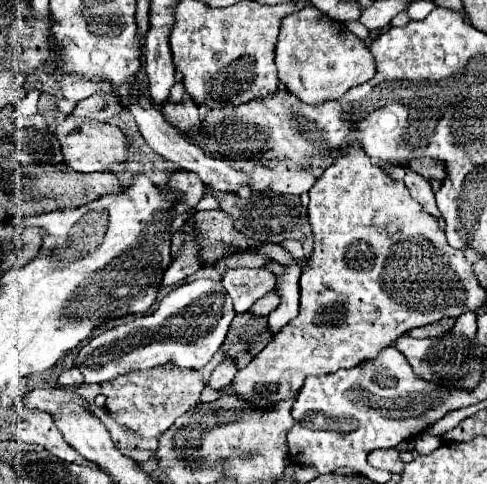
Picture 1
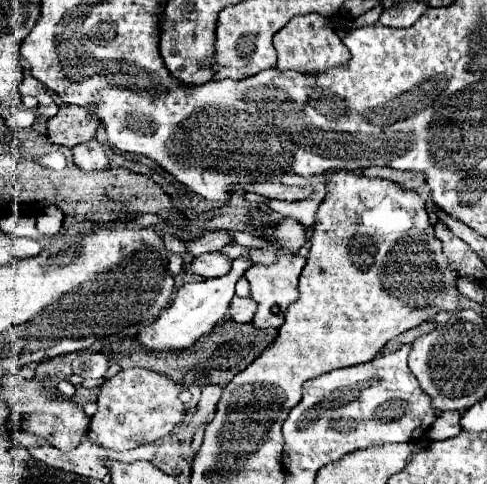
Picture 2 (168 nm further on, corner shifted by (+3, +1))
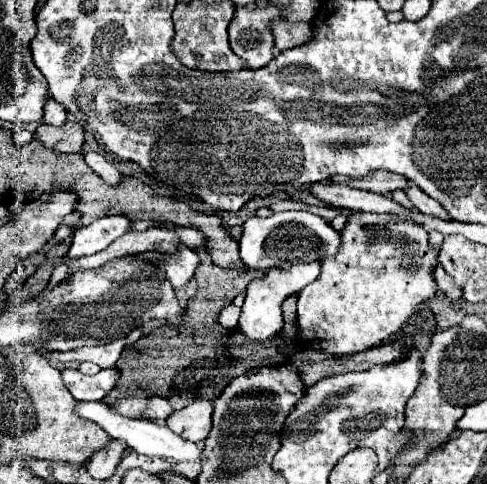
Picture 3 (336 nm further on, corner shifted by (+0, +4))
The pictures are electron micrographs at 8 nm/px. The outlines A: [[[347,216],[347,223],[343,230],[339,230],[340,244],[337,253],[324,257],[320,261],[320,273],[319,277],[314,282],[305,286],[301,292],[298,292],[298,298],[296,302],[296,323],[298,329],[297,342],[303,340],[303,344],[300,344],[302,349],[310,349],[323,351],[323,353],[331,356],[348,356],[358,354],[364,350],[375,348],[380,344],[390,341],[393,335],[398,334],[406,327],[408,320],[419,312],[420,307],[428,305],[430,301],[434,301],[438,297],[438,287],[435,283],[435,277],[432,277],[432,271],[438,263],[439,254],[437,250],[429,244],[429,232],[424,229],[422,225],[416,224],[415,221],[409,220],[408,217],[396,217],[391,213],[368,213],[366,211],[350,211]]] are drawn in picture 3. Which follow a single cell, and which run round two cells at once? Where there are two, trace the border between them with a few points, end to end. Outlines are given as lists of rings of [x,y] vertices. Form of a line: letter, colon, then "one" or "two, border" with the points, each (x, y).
A: one

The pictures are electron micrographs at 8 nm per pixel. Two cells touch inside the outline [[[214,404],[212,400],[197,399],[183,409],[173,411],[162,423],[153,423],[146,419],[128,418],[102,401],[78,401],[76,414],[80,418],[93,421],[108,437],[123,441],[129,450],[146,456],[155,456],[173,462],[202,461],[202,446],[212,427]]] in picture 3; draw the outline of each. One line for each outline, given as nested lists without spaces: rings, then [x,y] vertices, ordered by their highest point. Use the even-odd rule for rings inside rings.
[[[197,399],[183,409],[173,411],[164,421],[169,430],[198,445],[203,445],[212,427],[212,400]]]
[[[78,401],[76,414],[80,418],[95,422],[100,429],[107,432],[108,437],[123,441],[129,450],[136,453],[168,459],[173,462],[202,461],[202,446],[181,438],[169,430],[165,422],[153,423],[146,419],[128,418],[118,414],[118,411],[112,410],[110,405],[102,401]]]

